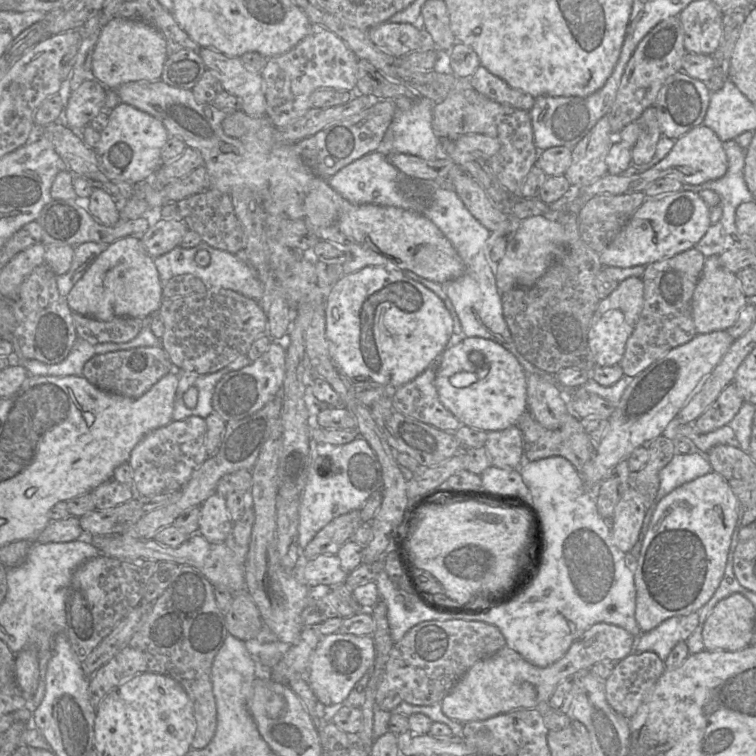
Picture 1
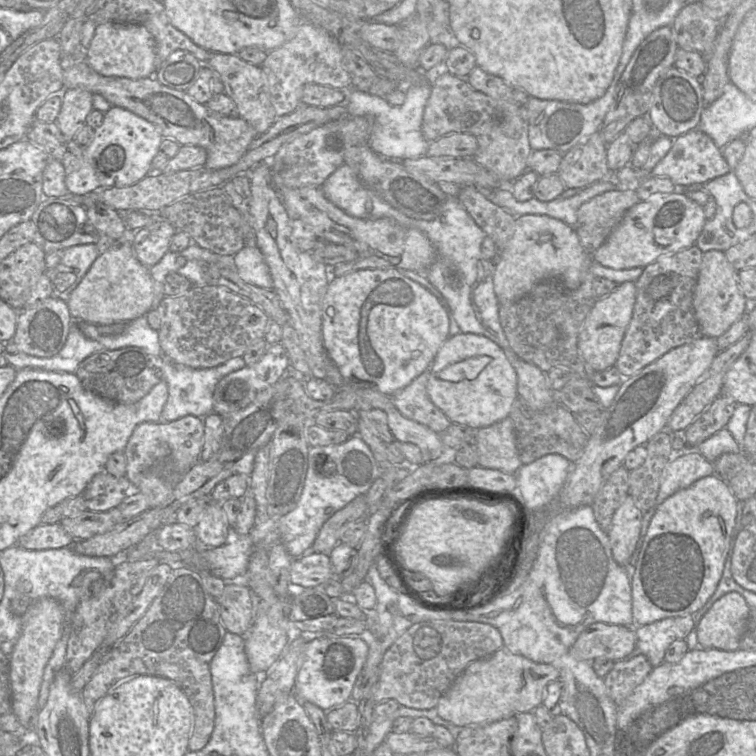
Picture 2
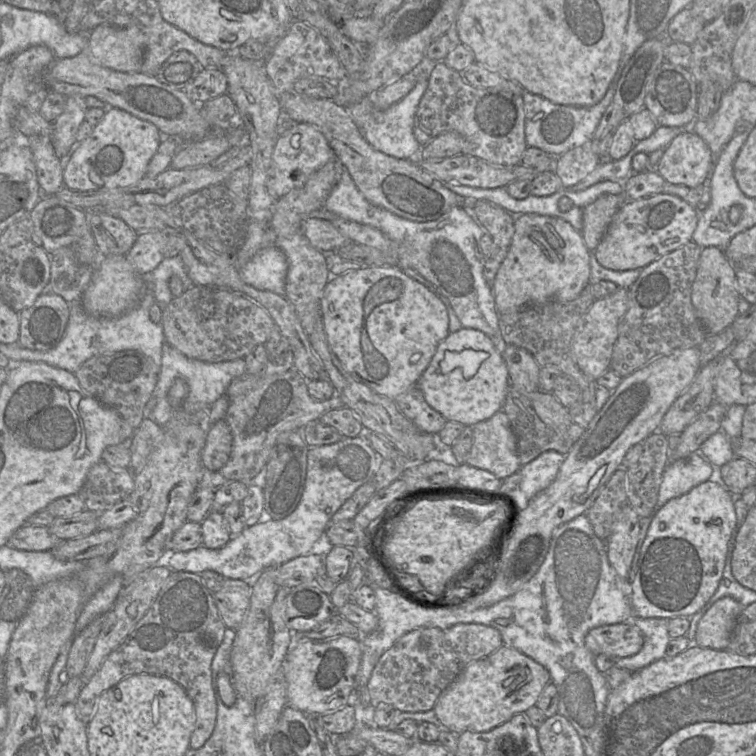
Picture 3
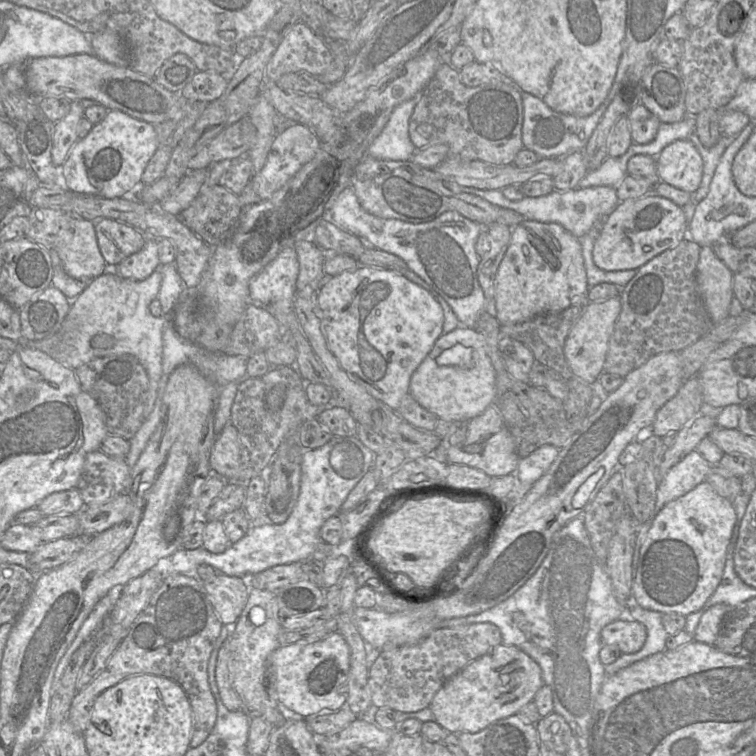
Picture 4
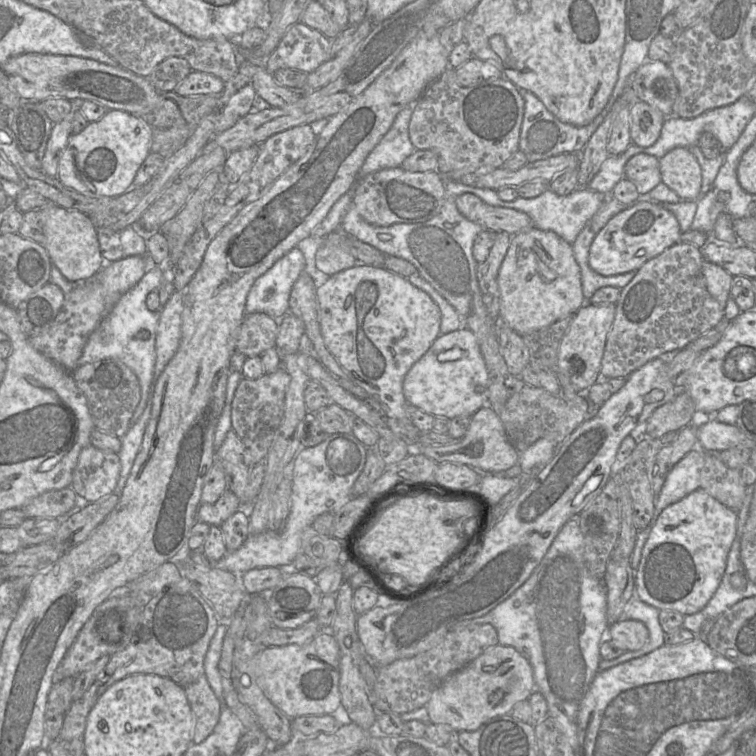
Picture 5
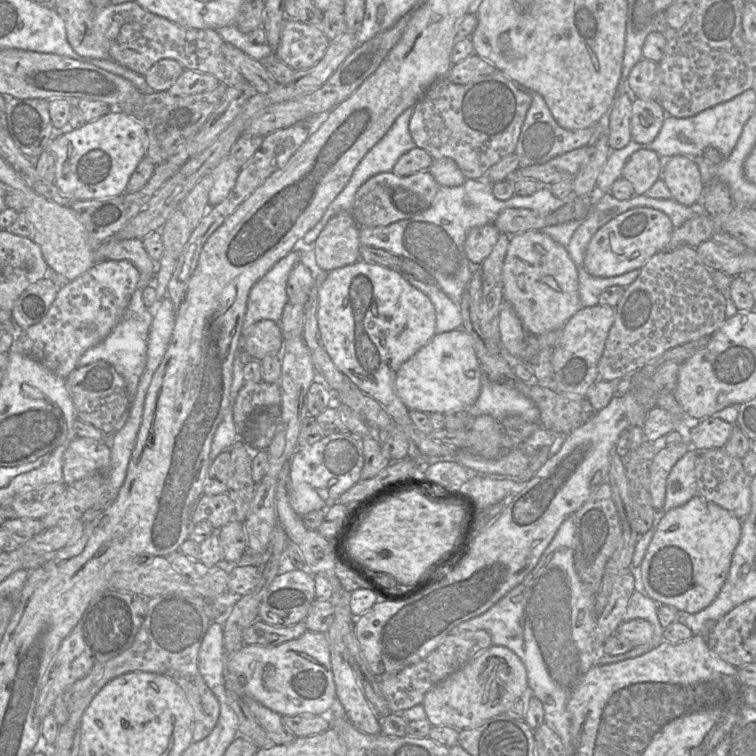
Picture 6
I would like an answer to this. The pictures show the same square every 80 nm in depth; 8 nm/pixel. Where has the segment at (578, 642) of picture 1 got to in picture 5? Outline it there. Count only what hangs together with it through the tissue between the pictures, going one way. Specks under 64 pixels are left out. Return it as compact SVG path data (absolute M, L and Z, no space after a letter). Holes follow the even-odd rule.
M621 618L609 625L607 637L616 641L623 651L636 651L648 641L649 630L642 621ZM497 644L446 678L433 691L425 707L432 724L448 726L455 733L475 731L494 717L510 714L514 705L527 700L534 689L528 660L514 647Z

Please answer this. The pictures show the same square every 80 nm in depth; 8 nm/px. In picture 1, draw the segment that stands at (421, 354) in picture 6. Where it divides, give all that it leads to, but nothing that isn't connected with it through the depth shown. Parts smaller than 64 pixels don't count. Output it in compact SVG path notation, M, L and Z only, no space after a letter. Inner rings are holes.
M466 337L451 348L445 348L439 360L439 368L436 376L436 389L440 402L460 421L461 425L473 427L486 432L504 430L510 426L517 425L521 415L527 411L527 373L520 365L516 357L500 344L481 337Z

